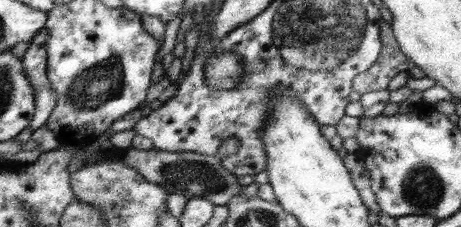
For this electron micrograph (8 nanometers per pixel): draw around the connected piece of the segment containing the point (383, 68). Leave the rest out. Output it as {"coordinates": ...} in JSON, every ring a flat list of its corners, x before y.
{"coordinates":[[389,23,380,24,382,50,375,63,367,71,357,74,352,81,352,91,359,94,388,89,388,83,400,71,408,71,415,65,401,51]]}

